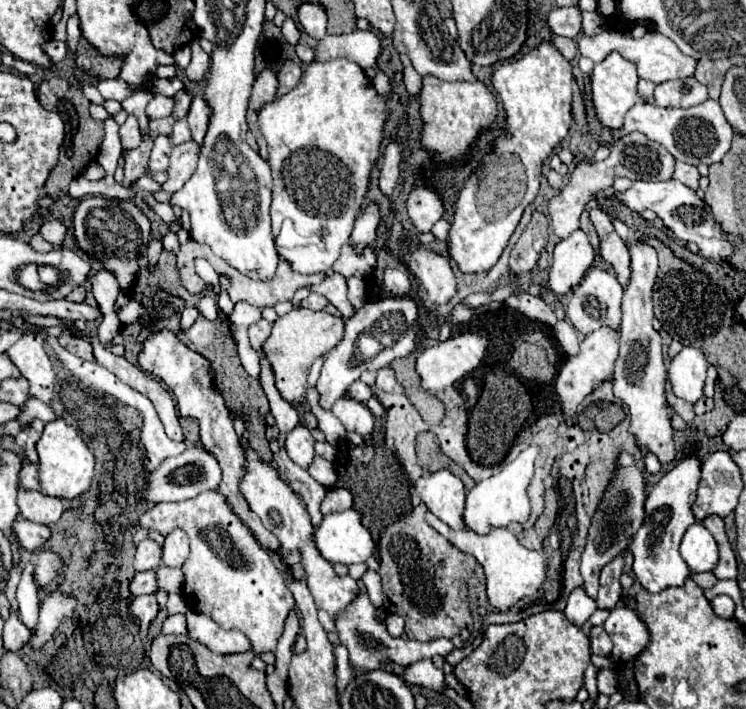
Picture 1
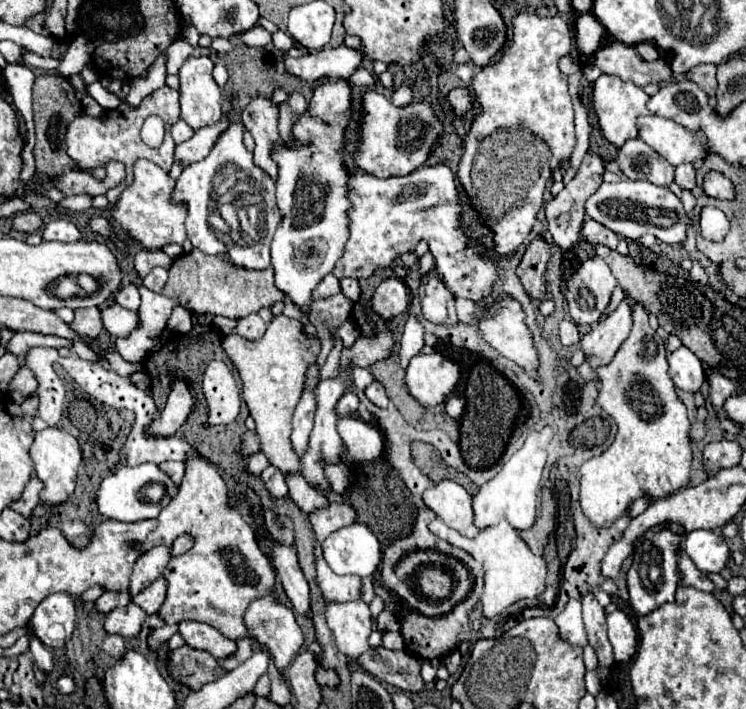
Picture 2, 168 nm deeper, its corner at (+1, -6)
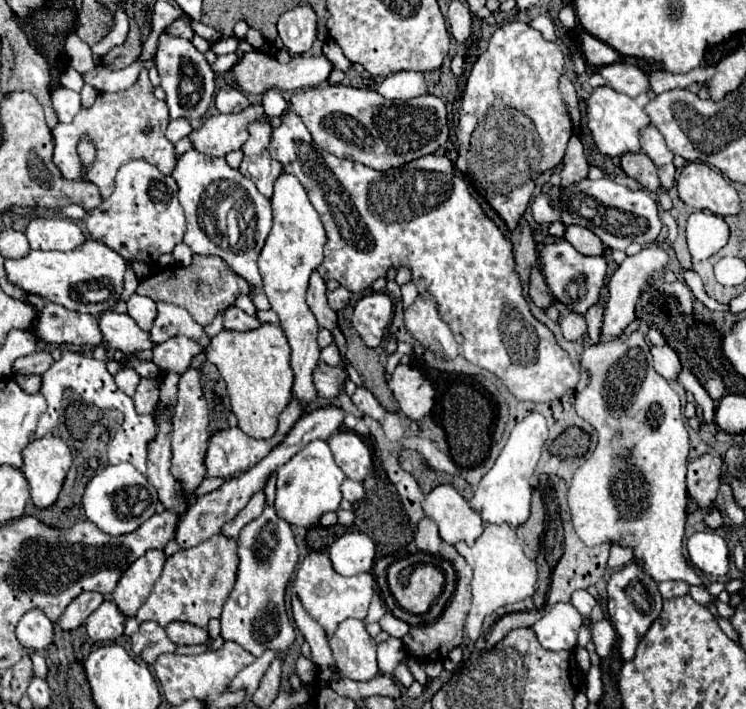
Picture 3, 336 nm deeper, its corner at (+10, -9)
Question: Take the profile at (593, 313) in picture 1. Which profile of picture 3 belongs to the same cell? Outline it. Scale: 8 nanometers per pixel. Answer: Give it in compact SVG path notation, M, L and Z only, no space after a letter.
M558 241L552 245L538 245L538 253L542 259L542 273L546 277L546 283L554 299L566 305L570 311L584 315L588 307L592 307L598 301L600 289L604 287L604 279L606 279L604 257L582 255L568 241Z

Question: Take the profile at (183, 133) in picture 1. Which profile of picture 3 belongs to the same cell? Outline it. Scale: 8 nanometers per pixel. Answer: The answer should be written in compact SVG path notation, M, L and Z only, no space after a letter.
M178 119L178 121L170 121L170 125L166 129L166 137L168 137L170 143L178 143L182 137L188 137L190 131L192 131L190 123Z

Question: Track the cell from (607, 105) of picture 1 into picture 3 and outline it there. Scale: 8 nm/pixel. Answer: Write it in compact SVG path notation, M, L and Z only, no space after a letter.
M606 85L596 87L592 95L586 101L586 117L588 117L588 129L592 133L592 139L596 147L608 155L608 157L620 157L626 151L640 151L638 143L638 131L650 123L650 119L644 113L644 105L648 103L648 97L642 93L638 97L626 97L624 93L618 93Z

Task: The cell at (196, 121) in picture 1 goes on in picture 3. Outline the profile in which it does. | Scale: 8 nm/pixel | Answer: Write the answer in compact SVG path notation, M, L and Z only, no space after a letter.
M162 33L158 41L156 51L156 69L162 79L162 89L166 91L166 103L170 107L170 119L188 119L192 129L198 129L202 125L202 117L208 113L208 107L212 103L212 95L216 91L214 85L214 71L206 57L192 45L192 41L172 37Z

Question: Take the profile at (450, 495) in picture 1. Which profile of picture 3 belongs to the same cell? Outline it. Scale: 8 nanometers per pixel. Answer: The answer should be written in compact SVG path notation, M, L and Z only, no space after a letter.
M452 485L434 487L422 501L422 509L436 521L440 537L450 545L458 541L472 543L482 535L480 513Z

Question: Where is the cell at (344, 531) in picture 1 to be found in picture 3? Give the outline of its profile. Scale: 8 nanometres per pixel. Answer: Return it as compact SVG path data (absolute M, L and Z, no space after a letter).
M358 531L344 533L328 547L328 557L332 567L340 575L368 573L374 567L376 547L374 541Z

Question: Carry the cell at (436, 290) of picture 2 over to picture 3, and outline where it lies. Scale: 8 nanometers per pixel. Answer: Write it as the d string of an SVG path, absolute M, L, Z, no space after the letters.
M430 293L426 295L418 295L418 299L404 311L404 319L406 319L406 329L422 343L426 345L426 349L438 353L438 357L446 357L446 359L452 359L458 355L458 343L454 341L454 333L450 331L450 327L442 321L442 317L438 315L438 307L436 307L436 301Z

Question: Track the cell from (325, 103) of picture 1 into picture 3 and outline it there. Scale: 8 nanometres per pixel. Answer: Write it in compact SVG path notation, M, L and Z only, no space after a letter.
M280 173L280 177L274 181L274 195L270 201L272 201L274 225L262 247L258 267L264 281L264 293L272 305L272 311L278 313L280 325L292 347L292 361L290 361L294 371L292 397L302 407L308 407L318 399L314 387L314 371L320 363L320 347L316 343L318 323L306 303L306 289L312 271L318 269L318 265L324 259L324 245L328 239L324 225L318 217L318 211L312 207L306 189L292 173Z

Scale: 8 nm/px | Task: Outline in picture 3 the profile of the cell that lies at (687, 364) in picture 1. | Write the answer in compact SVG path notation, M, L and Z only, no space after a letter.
M668 345L664 347L650 347L650 353L654 357L654 369L666 379L666 381L676 381L678 373L682 371L682 363L676 355L676 351Z

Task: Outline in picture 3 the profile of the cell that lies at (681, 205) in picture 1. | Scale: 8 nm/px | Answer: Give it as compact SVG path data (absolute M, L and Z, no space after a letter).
M610 177L592 181L584 179L578 185L570 185L560 193L560 187L552 187L548 193L540 193L532 201L534 219L544 225L552 221L564 221L566 225L582 225L596 233L602 243L610 249L624 251L632 241L640 245L650 245L662 231L658 203L644 189L628 189L614 183Z

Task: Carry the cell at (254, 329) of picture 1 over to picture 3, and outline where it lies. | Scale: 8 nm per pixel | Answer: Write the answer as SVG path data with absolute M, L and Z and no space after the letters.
M228 307L224 311L224 329L232 329L232 331L252 331L258 329L262 323L256 317L246 315L244 311L240 311L238 307Z

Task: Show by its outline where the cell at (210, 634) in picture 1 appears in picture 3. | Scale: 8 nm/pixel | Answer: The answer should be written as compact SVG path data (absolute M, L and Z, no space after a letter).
M174 621L166 627L166 635L170 637L170 641L174 641L176 645L204 645L210 641L208 631L202 627L196 627L192 623L182 623L182 621Z

